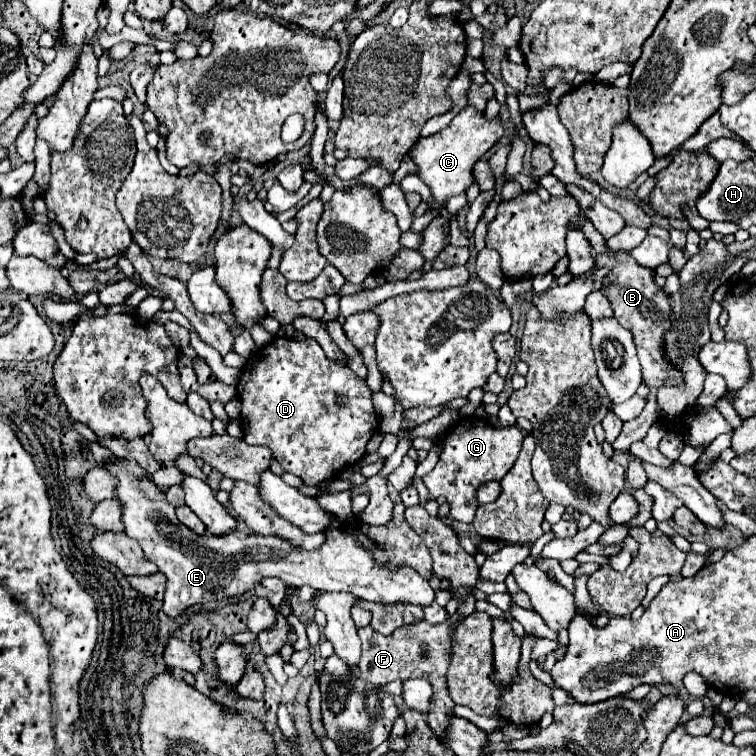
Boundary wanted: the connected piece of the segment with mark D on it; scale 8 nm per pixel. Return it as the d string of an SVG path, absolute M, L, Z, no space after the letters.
M290 338L272 340L246 362L236 388L242 402L242 440L246 444L270 448L274 460L278 460L286 472L300 476L306 486L332 478L344 466L360 462L366 454L368 440L380 426L380 416L374 410L372 390L368 384L348 366L328 360L320 344L312 338L304 338L300 342Z

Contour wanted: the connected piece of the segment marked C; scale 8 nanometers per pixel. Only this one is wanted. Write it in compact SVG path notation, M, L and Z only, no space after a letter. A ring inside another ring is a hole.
M466 106L454 120L440 132L418 140L412 148L412 158L418 164L418 176L430 186L438 202L450 200L452 196L464 192L472 182L474 164L504 136L504 126L500 118L488 120L484 112L478 112L474 106Z

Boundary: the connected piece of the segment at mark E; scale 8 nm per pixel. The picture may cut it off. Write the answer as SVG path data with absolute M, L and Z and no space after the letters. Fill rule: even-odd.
M120 460L118 464L106 464L106 468L120 480L116 498L124 506L122 520L126 524L126 534L140 542L146 558L152 560L168 578L162 606L168 618L176 618L192 606L234 600L268 576L278 576L296 588L308 584L314 590L324 592L352 592L358 598L376 604L410 602L428 606L434 602L434 590L418 572L410 566L390 572L390 568L378 564L338 520L330 526L324 544L316 550L294 548L294 544L286 544L286 540L278 540L278 536L198 536L176 518L174 506L156 488L156 484L146 478L146 470L142 470L136 462ZM140 476L144 476L144 480L138 480Z

